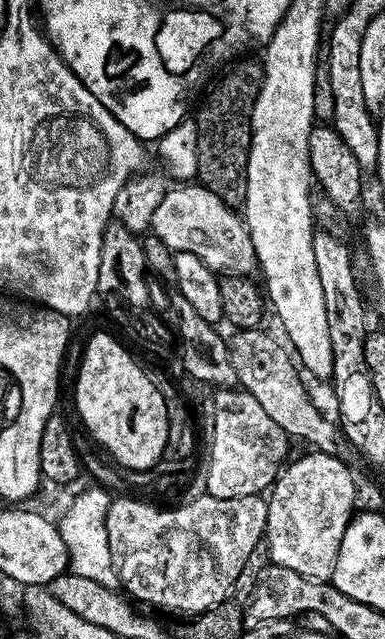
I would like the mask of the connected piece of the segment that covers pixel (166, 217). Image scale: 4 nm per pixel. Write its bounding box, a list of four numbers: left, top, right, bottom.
[150,183,255,275]

